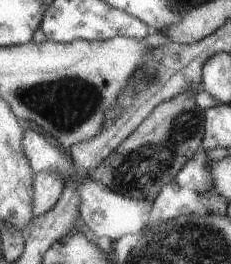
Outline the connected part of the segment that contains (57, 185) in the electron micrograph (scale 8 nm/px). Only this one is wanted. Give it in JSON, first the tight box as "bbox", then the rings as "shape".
{"bbox":[33,171,63,217],"shape":[[[42,171],[33,175],[33,210],[34,217],[44,215],[56,205],[63,189],[62,179],[56,173]]]}

